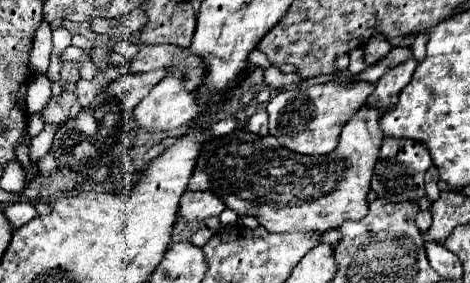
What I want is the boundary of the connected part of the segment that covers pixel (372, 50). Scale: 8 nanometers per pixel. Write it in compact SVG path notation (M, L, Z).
M373 36L365 46L365 64L373 66L381 58L385 58L389 50L391 50L391 44L387 42L385 36Z

